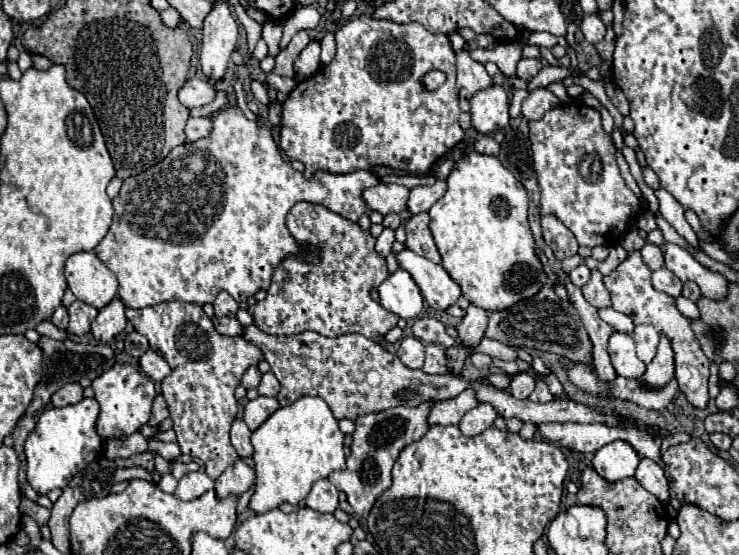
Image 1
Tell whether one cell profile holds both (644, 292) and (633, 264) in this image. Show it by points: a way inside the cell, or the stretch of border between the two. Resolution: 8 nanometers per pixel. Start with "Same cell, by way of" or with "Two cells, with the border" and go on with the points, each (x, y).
Same cell, by way of (641, 282)

